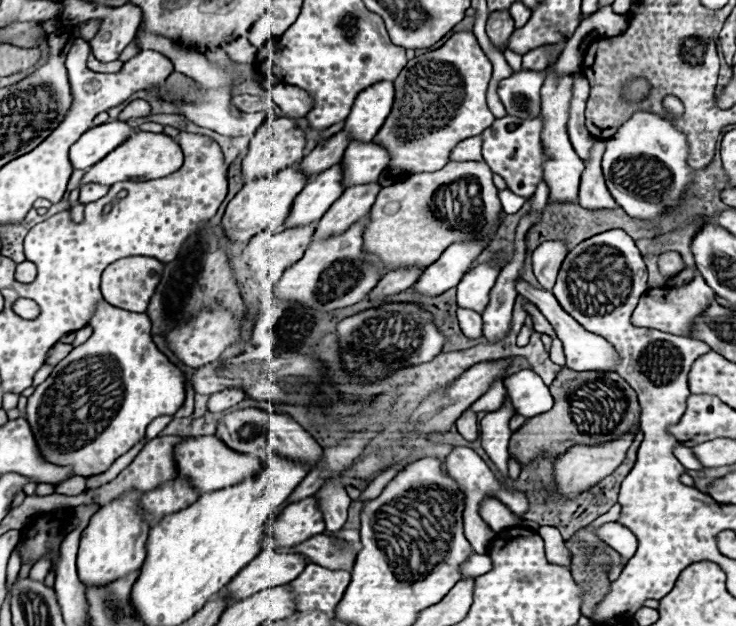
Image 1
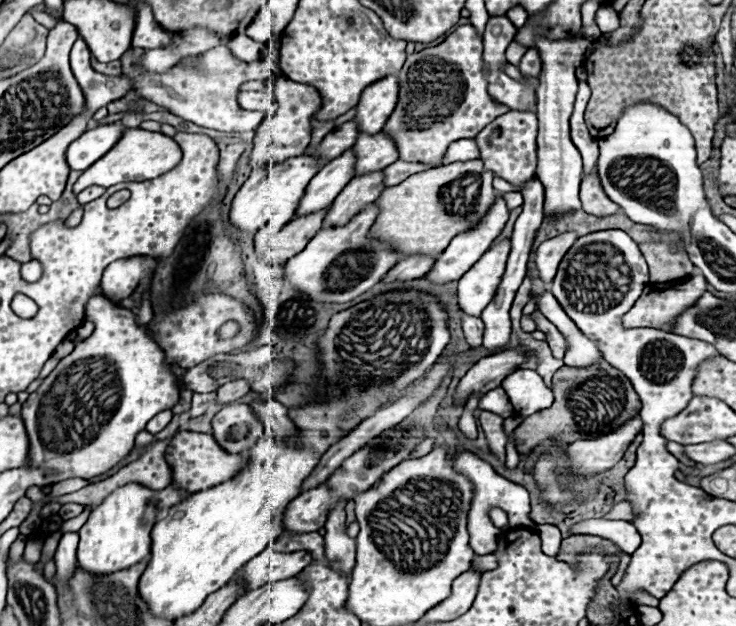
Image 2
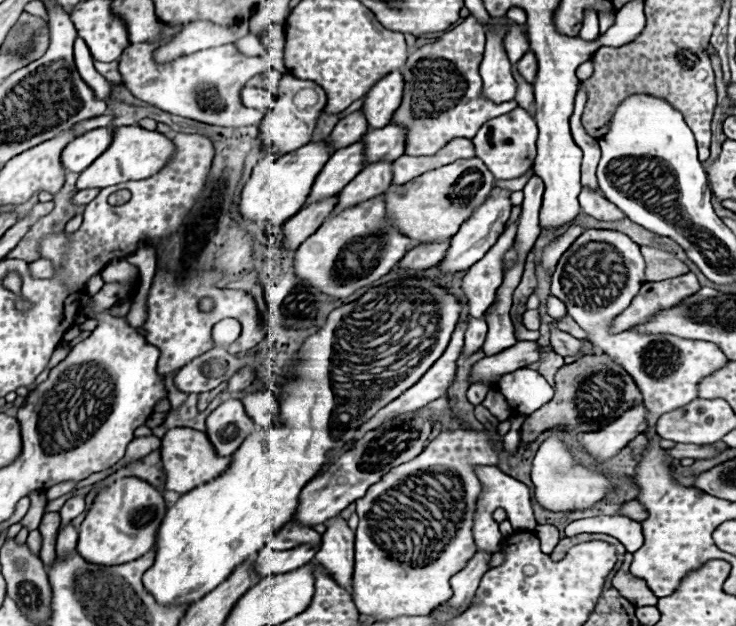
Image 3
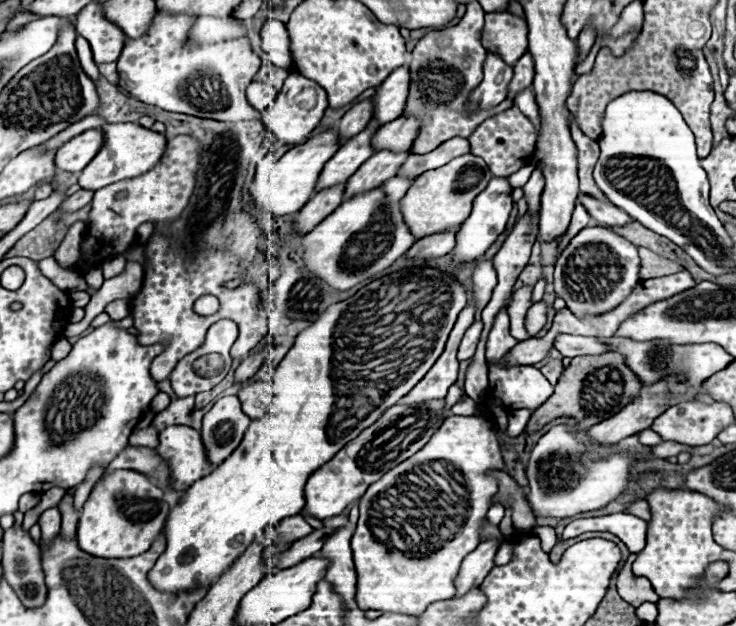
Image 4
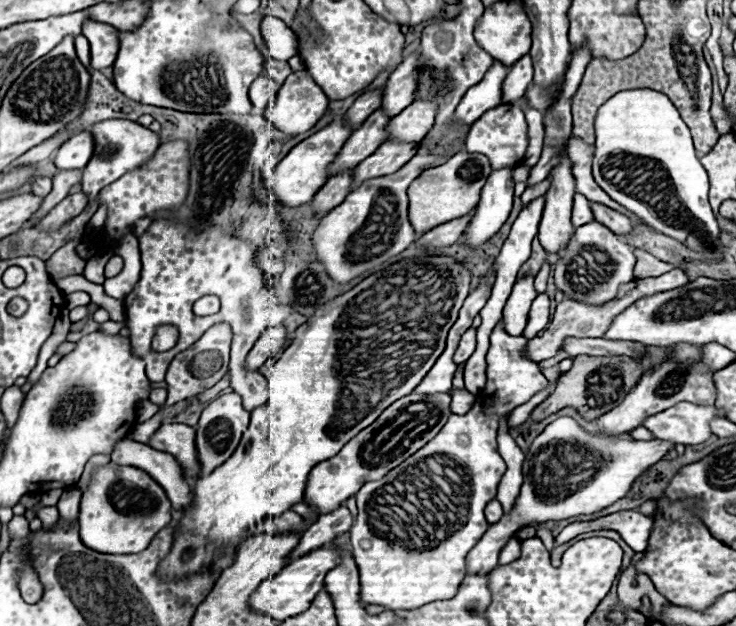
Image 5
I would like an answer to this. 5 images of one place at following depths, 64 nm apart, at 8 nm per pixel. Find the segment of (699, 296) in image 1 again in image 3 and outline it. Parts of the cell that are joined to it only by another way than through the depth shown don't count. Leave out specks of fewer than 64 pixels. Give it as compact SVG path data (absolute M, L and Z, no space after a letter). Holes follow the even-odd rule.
M686 272L676 278L660 280L660 282L644 282L640 286L640 292L630 302L630 306L612 320L610 332L622 332L622 330L628 330L630 326L642 324L656 310L670 308L670 306L678 304L682 298L686 298L698 290L700 290L698 278L692 272Z

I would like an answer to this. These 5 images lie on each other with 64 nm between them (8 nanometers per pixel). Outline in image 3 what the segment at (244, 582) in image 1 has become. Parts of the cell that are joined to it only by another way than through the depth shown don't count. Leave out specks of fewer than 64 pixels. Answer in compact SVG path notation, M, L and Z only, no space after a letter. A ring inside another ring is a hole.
M296 546L294 550L262 548L254 562L256 576L258 576L258 580L262 580L272 574L284 574L284 572L296 570L298 566L308 564L316 552L318 552L316 546Z

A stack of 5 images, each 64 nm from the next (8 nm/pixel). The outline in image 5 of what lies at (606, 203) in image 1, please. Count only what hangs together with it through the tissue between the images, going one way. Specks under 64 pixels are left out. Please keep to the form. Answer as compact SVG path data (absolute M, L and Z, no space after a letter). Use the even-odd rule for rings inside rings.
M590 202L590 206L592 206L592 212L594 212L594 220L596 222L602 222L610 230L614 230L614 234L626 236L626 234L630 234L630 230L634 230L632 222L624 214L616 212L616 210L608 208L608 206L596 204L596 202Z

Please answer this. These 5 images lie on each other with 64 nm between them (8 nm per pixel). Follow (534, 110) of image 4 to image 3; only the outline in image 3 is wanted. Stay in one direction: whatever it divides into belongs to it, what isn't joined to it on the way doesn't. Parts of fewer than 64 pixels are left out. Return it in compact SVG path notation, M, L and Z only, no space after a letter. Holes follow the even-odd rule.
M514 70L512 74L514 74L516 82L518 82L518 94L516 94L518 106L522 106L524 110L528 110L528 112L534 116L534 92L532 92L532 84L524 82L524 80L518 76L516 70Z

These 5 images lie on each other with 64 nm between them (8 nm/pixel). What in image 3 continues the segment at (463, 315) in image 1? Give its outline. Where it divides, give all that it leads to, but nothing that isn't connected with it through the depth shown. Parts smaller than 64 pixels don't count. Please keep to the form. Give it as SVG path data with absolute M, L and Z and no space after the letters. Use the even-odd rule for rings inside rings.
M470 318L468 330L466 330L466 336L464 336L464 348L462 348L464 356L470 356L470 354L474 354L476 350L482 348L486 330L488 330L486 328L486 320L482 320L482 318Z

